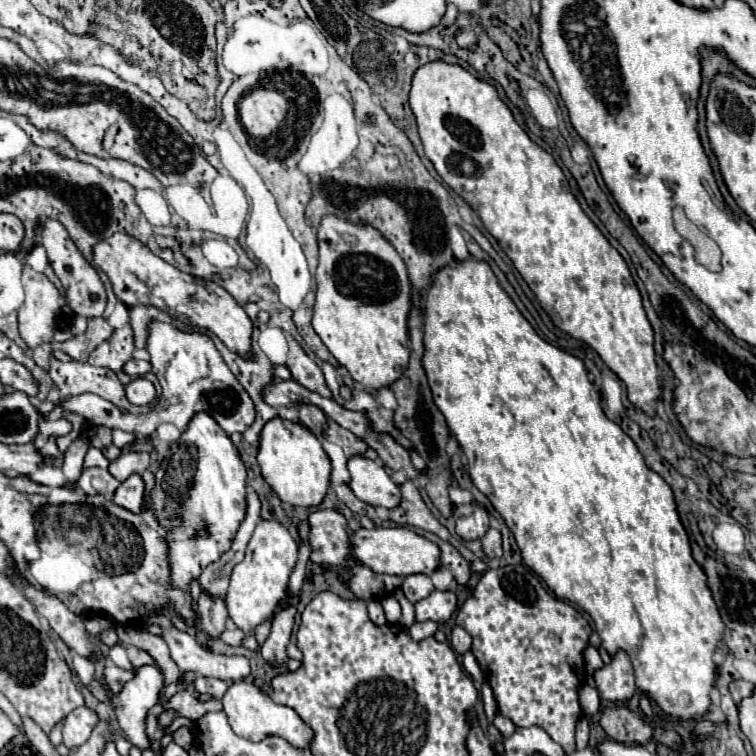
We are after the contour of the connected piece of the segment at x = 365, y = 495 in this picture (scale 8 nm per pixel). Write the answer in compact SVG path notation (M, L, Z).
M356 454L348 458L348 472L350 488L362 502L384 508L398 506L402 498L400 488L380 464L362 454Z

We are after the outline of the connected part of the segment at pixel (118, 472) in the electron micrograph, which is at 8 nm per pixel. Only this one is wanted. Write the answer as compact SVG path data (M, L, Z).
M128 452L120 458L116 458L110 466L110 472L116 480L124 482L132 474L142 474L150 464L150 454L148 452Z

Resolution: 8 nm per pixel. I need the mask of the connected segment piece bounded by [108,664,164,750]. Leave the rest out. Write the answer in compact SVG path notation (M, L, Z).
M140 666L136 668L136 674L130 682L124 684L120 694L110 694L110 700L116 708L118 724L124 730L126 738L142 748L150 746L150 738L146 734L146 712L152 708L158 700L158 692L164 686L164 674L156 666Z

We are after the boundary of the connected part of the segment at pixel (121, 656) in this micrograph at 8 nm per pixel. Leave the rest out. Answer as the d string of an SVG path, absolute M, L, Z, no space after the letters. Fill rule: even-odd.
M122 644L112 646L108 656L110 656L110 660L112 660L116 666L120 666L120 668L124 668L124 670L132 670L132 662L130 662L130 658L128 658L128 654L126 654L126 650L124 650Z

